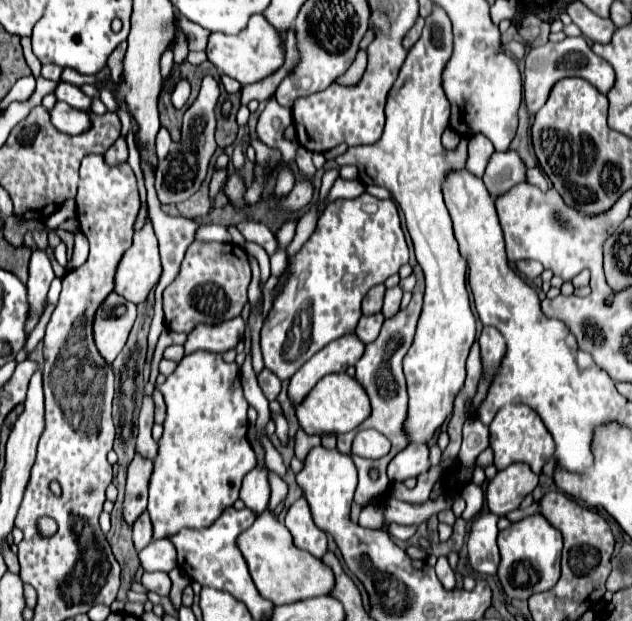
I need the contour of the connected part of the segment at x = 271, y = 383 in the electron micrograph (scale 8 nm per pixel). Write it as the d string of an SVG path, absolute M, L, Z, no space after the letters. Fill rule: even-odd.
M263 368L263 372L259 374L259 386L261 386L261 390L269 402L275 400L277 394L281 392L281 380L267 368Z

